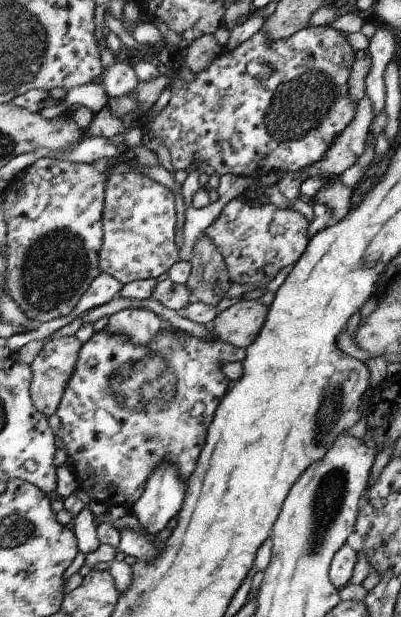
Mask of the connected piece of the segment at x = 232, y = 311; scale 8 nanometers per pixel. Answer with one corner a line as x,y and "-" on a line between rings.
238,299
230,308
218,313
212,326
219,340
245,349
260,334
268,311
269,306
258,299

